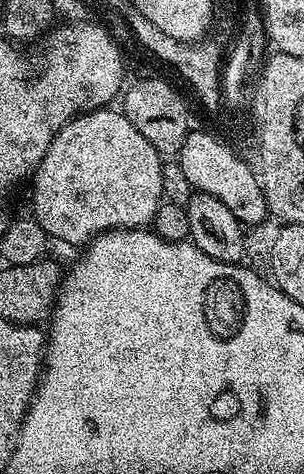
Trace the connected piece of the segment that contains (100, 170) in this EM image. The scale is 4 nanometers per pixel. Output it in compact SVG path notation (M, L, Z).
M99 109L79 114L58 130L56 137L52 141L52 145L48 145L48 153L44 153L40 165L33 173L34 211L32 211L32 218L42 226L44 233L51 240L59 239L62 243L79 243L79 245L89 243L91 239L95 239L97 235L102 235L106 231L145 228L147 225L153 224L154 215L158 211L158 206L164 202L164 196L162 194L163 162L163 156L159 155L158 150L152 145L152 141L146 140L144 133L140 133L140 129L136 129L136 125L132 125L132 121L128 121L128 117L123 115L121 110Z

